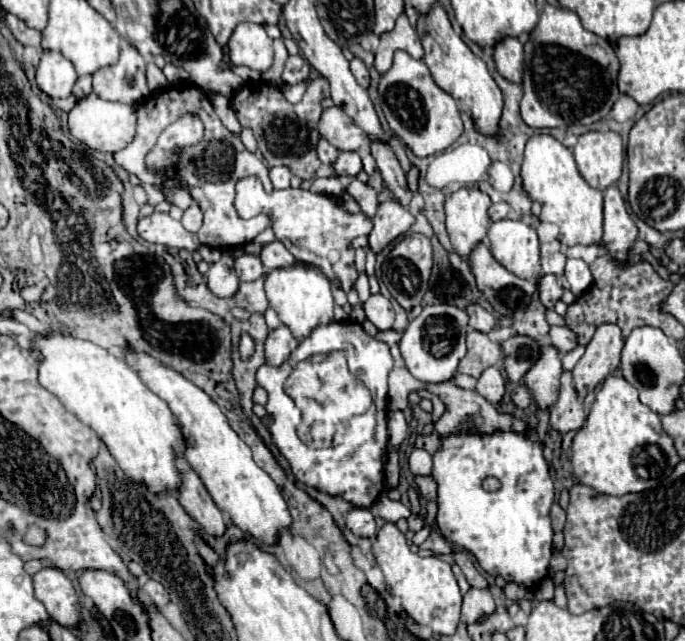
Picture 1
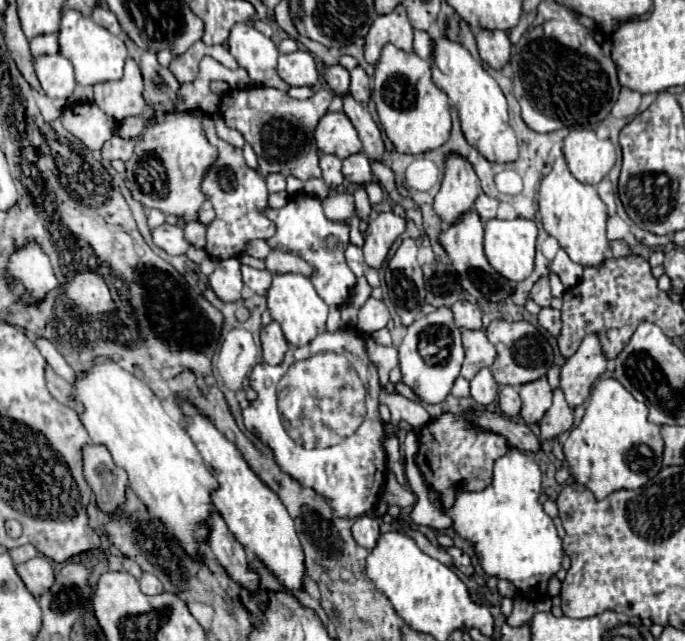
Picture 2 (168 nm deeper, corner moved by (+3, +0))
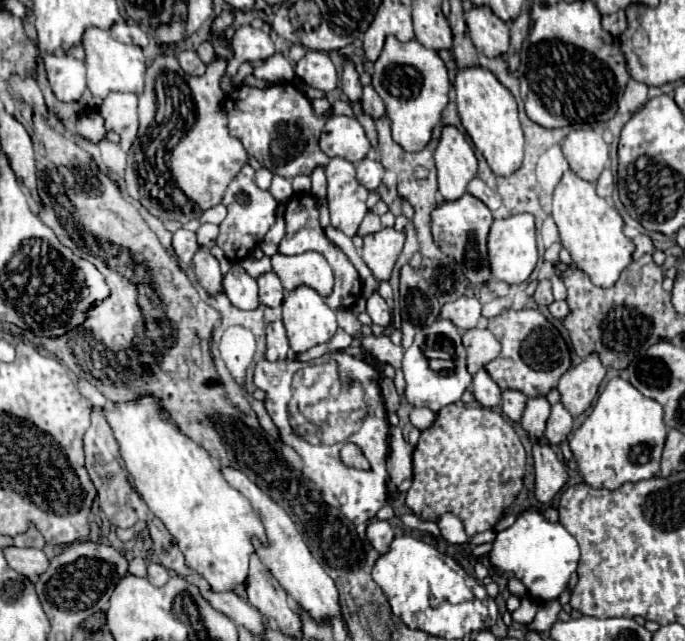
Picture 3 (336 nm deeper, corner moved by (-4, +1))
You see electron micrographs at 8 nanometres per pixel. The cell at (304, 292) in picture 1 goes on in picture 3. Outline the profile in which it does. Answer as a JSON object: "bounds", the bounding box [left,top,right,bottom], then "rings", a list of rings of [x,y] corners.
{"bounds":[283,286,337,352],"rings":[[[299,286],[297,290],[289,292],[283,300],[283,324],[287,330],[287,338],[293,352],[305,352],[317,344],[329,342],[337,332],[335,312],[325,304],[325,300],[309,286]]]}

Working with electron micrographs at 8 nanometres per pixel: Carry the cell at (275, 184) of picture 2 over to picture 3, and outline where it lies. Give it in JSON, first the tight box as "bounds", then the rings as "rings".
{"bounds":[269,176,293,202],"rings":[[[273,176],[273,182],[271,182],[269,192],[273,194],[275,200],[279,200],[279,202],[287,202],[287,200],[293,196],[291,180],[287,180],[287,178],[283,178],[283,176]]]}

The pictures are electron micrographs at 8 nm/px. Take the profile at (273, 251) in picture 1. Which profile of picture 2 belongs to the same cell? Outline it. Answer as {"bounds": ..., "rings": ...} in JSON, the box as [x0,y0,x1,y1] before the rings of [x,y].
{"bounds":[266,249,312,277],"rings":[[[272,249],[266,257],[266,269],[270,273],[302,273],[306,277],[312,273],[312,267],[302,257],[278,249]]]}

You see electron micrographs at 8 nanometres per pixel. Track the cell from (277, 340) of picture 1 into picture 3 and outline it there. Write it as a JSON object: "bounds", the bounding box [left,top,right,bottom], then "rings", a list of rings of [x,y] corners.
{"bounds":[265,320,289,362],"rings":[[[281,320],[267,324],[267,338],[265,338],[265,342],[267,342],[265,358],[267,358],[269,362],[285,360],[285,358],[287,358],[287,352],[289,352],[289,340],[287,340],[285,326],[283,326]]]}

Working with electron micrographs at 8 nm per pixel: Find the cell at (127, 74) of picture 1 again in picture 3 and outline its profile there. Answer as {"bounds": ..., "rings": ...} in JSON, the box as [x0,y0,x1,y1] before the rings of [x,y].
{"bounds":[101,92,137,150],"rings":[[[111,92],[101,104],[101,116],[107,130],[113,130],[121,136],[121,148],[129,150],[137,138],[137,96]]]}

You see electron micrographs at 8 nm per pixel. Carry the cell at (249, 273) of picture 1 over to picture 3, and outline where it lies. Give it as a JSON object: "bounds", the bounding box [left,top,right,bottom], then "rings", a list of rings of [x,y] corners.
{"bounds":[257,272,285,308],"rings":[[[275,272],[263,274],[261,278],[257,278],[257,284],[259,284],[259,302],[263,306],[269,306],[269,308],[281,306],[283,298],[285,298],[285,290]]]}

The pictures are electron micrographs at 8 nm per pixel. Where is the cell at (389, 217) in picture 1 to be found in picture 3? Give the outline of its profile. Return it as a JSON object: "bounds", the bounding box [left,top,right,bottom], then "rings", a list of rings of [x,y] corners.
{"bounds":[361,228,405,282],"rings":[[[383,228],[377,234],[365,236],[361,258],[379,282],[389,280],[391,270],[403,250],[403,242],[405,232],[399,232],[395,228]]]}

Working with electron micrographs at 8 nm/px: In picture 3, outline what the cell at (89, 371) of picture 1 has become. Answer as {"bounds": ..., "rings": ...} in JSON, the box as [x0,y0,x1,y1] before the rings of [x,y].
{"bounds":[103,396,267,594],"rings":[[[145,396],[137,402],[115,404],[115,408],[111,412],[103,412],[103,416],[113,428],[121,456],[127,464],[129,474],[135,480],[137,492],[143,496],[147,508],[165,524],[165,528],[175,536],[175,540],[179,540],[179,550],[185,556],[187,568],[201,574],[209,582],[211,590],[239,594],[247,582],[249,558],[255,552],[253,538],[267,544],[265,528],[247,498],[243,498],[235,488],[227,484],[221,474],[221,466],[213,462],[201,446],[183,436],[177,426],[167,422],[167,414],[161,410],[155,398]]]}

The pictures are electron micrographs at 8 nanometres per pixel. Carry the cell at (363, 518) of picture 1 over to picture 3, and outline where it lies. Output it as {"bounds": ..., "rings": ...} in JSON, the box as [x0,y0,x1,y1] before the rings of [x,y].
{"bounds":[367,518,393,554],"rings":[[[373,518],[367,526],[367,538],[379,554],[385,554],[393,542],[393,530],[391,530],[389,522],[381,522],[381,520]]]}

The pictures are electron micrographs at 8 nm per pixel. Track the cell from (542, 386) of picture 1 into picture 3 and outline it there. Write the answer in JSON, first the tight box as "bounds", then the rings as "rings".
{"bounds":[521,398,549,444],"rings":[[[529,398],[527,408],[521,418],[521,426],[527,432],[527,438],[535,444],[539,438],[543,438],[545,432],[545,422],[549,418],[549,402],[545,398]]]}

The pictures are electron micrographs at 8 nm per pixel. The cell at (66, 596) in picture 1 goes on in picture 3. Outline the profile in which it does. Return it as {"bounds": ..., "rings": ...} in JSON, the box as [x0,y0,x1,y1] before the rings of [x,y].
{"bounds":[3,546,49,582],"rings":[[[5,546],[3,554],[7,558],[7,564],[27,576],[31,582],[37,582],[37,578],[47,570],[49,558],[45,556],[43,550],[37,548],[17,548],[17,546]]]}

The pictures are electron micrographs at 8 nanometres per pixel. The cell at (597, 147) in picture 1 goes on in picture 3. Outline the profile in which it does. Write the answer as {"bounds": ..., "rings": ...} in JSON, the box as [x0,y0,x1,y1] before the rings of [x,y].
{"bounds":[561,130,609,182],"rings":[[[573,130],[565,138],[561,150],[571,170],[587,182],[595,182],[609,164],[609,146],[601,134],[593,130]]]}

